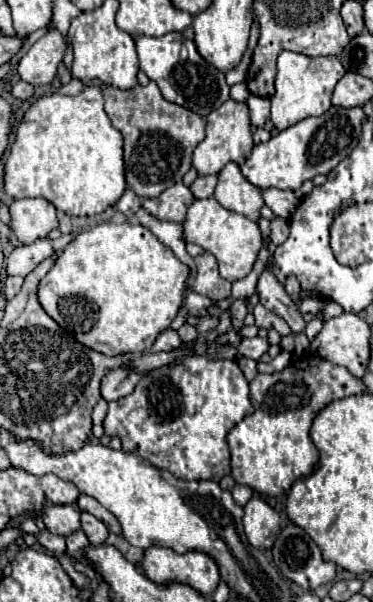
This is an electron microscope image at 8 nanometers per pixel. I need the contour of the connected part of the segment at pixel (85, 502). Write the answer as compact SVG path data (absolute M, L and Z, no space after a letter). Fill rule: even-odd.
M80 494L78 500L76 500L76 504L78 504L78 508L80 508L82 512L90 512L90 514L96 516L98 520L102 520L102 522L108 526L110 532L120 534L120 524L118 524L118 520L116 520L98 500L94 500L94 498L88 496L88 494Z

